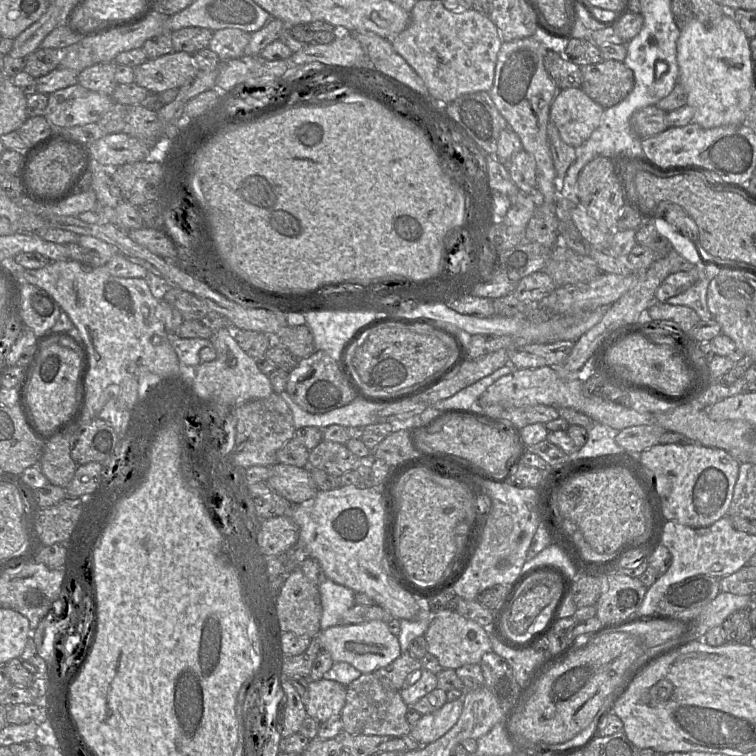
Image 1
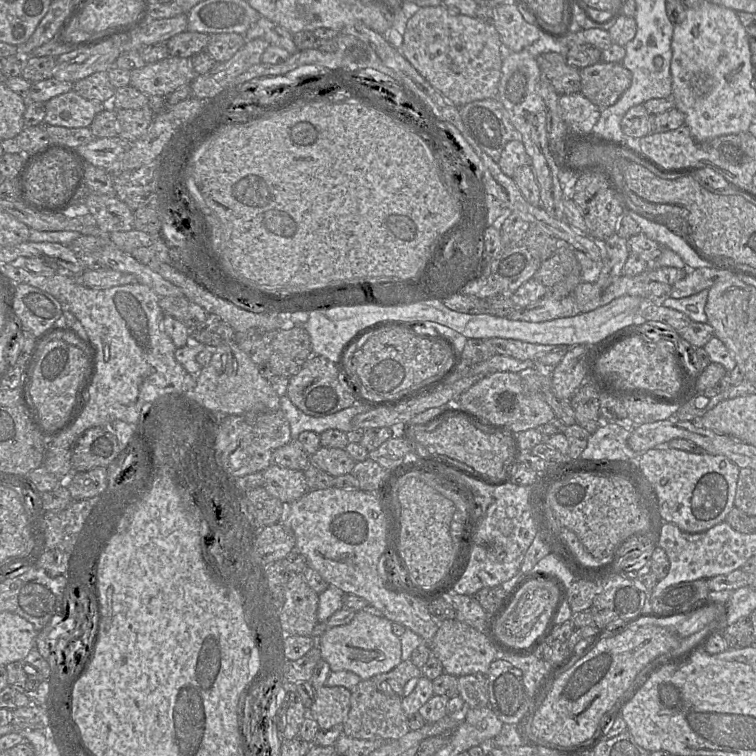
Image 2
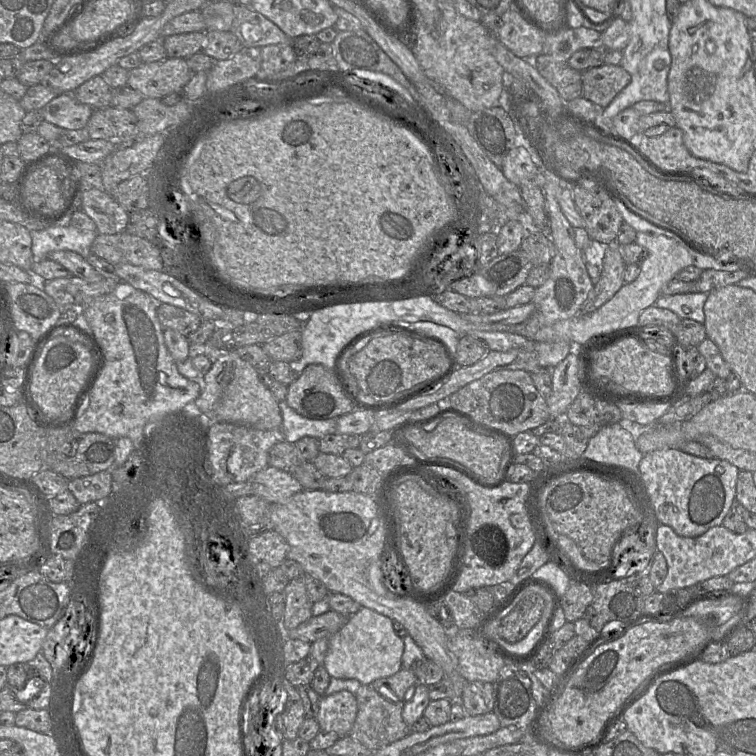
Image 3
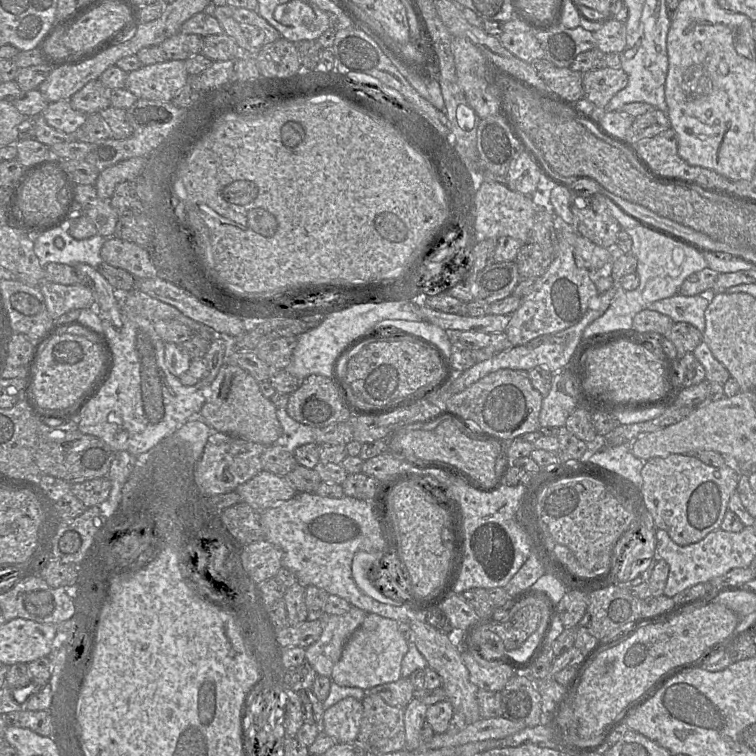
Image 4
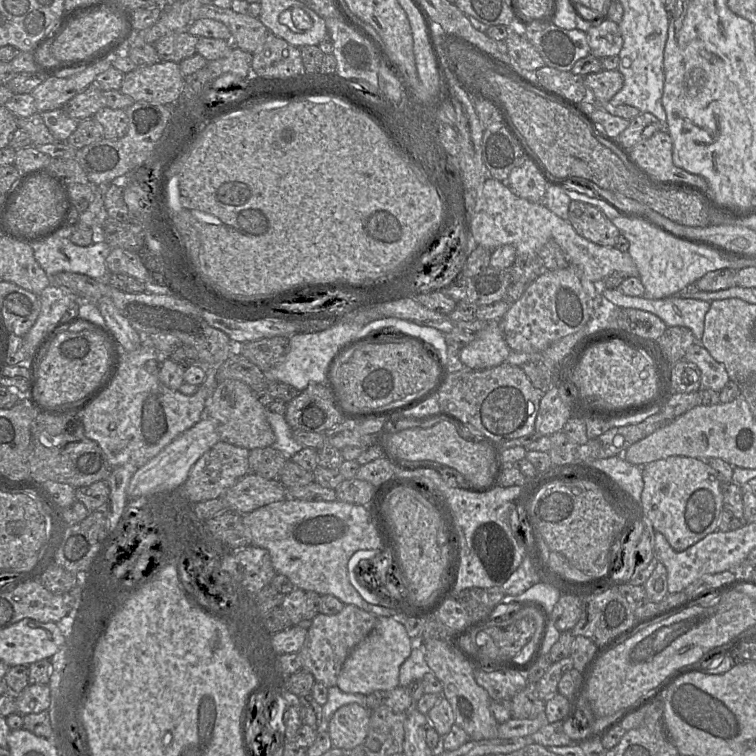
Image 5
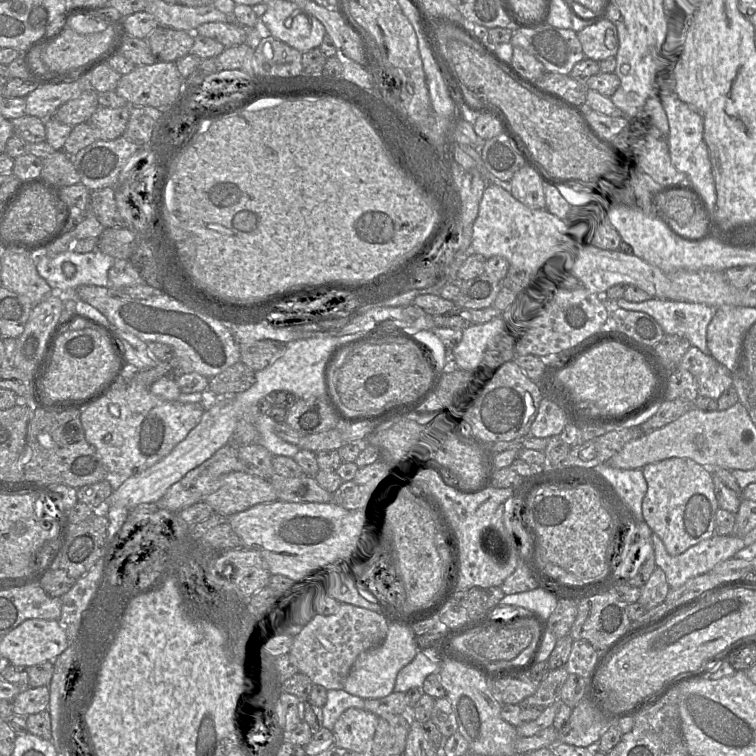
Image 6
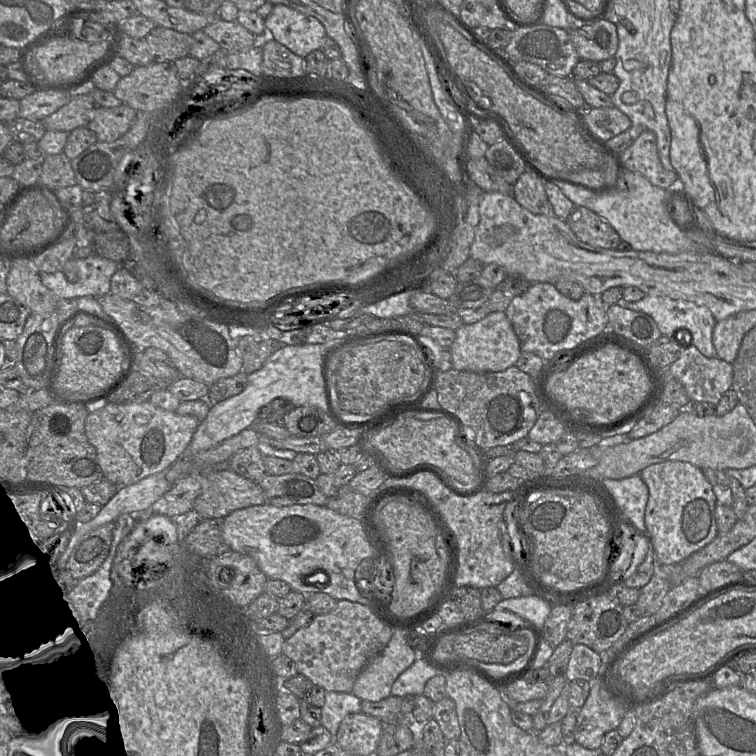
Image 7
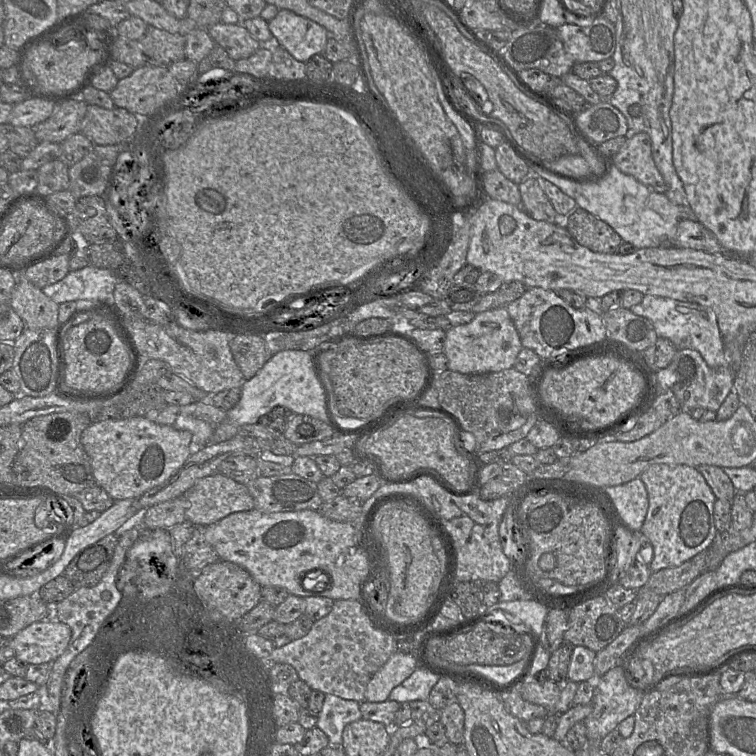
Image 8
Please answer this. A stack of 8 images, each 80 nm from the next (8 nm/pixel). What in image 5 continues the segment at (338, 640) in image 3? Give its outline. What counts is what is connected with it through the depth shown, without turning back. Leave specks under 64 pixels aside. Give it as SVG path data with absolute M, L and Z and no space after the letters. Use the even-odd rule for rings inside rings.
M377 616L373 630L346 658L337 678L337 686L345 693L363 695L394 689L399 686L400 667L410 656L412 649L413 640L400 621L393 617Z

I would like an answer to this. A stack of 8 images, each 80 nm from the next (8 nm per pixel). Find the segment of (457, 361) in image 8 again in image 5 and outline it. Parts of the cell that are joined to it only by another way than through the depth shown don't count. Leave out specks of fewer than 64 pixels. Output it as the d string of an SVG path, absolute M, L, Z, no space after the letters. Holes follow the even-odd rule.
M501 321L488 322L490 323L475 332L474 339L460 350L460 360L466 369L483 370L498 366L510 354Z

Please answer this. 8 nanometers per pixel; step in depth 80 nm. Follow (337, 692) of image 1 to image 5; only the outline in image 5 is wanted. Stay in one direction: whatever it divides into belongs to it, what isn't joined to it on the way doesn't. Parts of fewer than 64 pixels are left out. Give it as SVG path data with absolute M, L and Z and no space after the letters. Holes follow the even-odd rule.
M357 703L341 706L327 725L332 746L353 749L362 746L369 729L370 710Z

